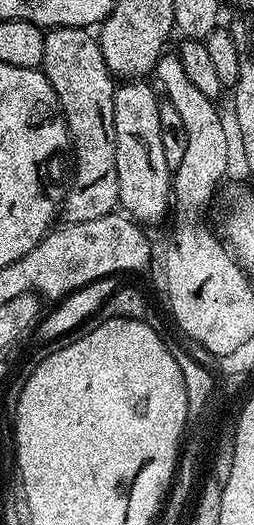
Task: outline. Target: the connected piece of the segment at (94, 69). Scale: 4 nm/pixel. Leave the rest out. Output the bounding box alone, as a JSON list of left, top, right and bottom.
[40,27,118,223]

